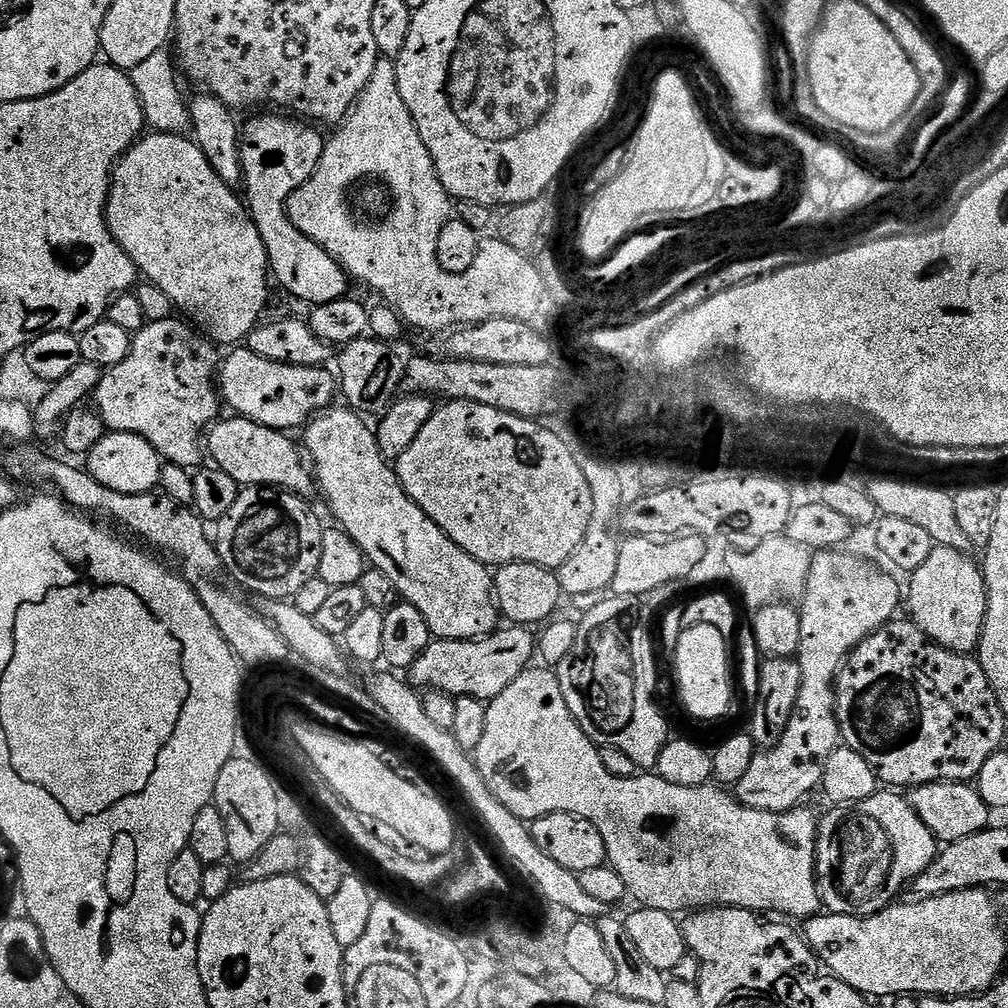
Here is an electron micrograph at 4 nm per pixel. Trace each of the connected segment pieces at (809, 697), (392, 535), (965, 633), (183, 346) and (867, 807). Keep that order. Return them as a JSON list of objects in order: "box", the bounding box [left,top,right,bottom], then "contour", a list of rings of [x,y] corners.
[{"box":[734,550,902,812],"contour":[[[829,550],[813,555],[810,574],[800,613],[800,651],[798,659],[802,670],[802,690],[798,690],[798,702],[792,711],[790,722],[782,738],[772,748],[757,751],[750,762],[750,770],[734,786],[734,795],[741,804],[763,812],[789,812],[791,808],[801,807],[802,802],[812,791],[824,783],[826,762],[832,751],[841,743],[840,727],[836,721],[836,673],[844,664],[844,659],[874,630],[888,623],[902,608],[902,584],[899,584],[891,571],[883,572],[860,556],[851,556],[848,550]]]},{"box":[302,406,498,640],"contour":[[[341,406],[329,407],[327,410],[319,413],[303,429],[304,440],[302,439],[302,448],[306,453],[307,459],[310,461],[311,467],[314,469],[314,484],[322,495],[328,499],[328,508],[332,511],[332,516],[337,525],[343,528],[346,534],[350,534],[350,538],[354,538],[354,542],[358,542],[358,546],[364,552],[364,559],[371,567],[382,570],[382,574],[390,577],[390,582],[394,582],[399,599],[406,604],[413,604],[415,608],[422,614],[422,618],[426,618],[426,626],[431,630],[433,637],[442,640],[479,640],[481,636],[488,636],[491,632],[497,631],[496,616],[498,620],[498,609],[496,606],[496,598],[494,595],[494,576],[490,571],[489,565],[478,562],[470,554],[466,554],[466,550],[462,550],[453,540],[444,533],[441,528],[431,520],[428,515],[419,508],[406,494],[406,490],[402,486],[402,482],[396,477],[395,467],[389,461],[384,459],[382,450],[376,441],[375,431],[371,427],[364,425],[365,417],[361,413],[347,407]]]},{"box":[906,546,988,654],"contour":[[[939,546],[933,547],[930,558],[926,558],[926,562],[922,562],[922,566],[918,566],[916,572],[911,573],[909,584],[906,584],[906,608],[909,608],[910,619],[913,624],[916,624],[920,629],[927,634],[934,644],[940,644],[943,648],[949,648],[952,652],[962,652],[965,654],[972,654],[977,651],[980,643],[980,635],[984,629],[984,619],[986,618],[986,610],[988,609],[988,587],[984,581],[984,574],[979,563],[972,561],[973,557],[967,552],[959,552],[958,550],[950,550],[949,548],[942,548]]]},{"box":[94,319,222,470],"contour":[[[176,319],[149,320],[141,332],[133,335],[130,354],[122,358],[118,366],[101,375],[94,393],[94,411],[108,432],[138,434],[146,438],[146,442],[150,442],[167,463],[196,470],[201,467],[200,459],[206,456],[206,433],[221,415],[222,397],[217,388],[222,356],[216,353],[217,345],[209,337],[197,331],[191,323]]]},{"box":[862,790,938,916],"contour":[[[877,790],[870,798],[866,798],[862,805],[862,811],[865,816],[874,818],[874,822],[882,822],[882,827],[890,833],[890,842],[892,843],[892,853],[894,862],[890,866],[890,874],[884,880],[884,887],[869,896],[865,905],[868,907],[868,916],[878,914],[883,908],[889,907],[897,899],[896,896],[904,887],[911,885],[930,866],[930,862],[936,856],[938,851],[938,841],[936,835],[924,825],[922,818],[911,806],[903,795],[897,794],[892,790]]]}]

